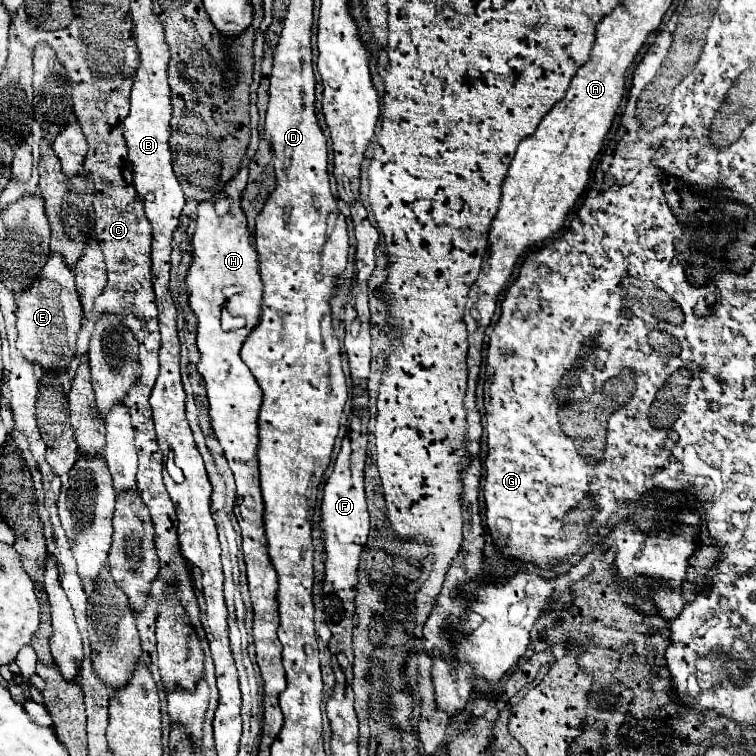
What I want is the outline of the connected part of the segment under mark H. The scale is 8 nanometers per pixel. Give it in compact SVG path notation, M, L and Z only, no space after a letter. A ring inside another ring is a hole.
M266 23L260 25L256 31L254 41L254 83L252 83L252 105L250 105L250 129L252 139L246 151L246 157L242 161L240 171L224 185L226 193L238 195L238 199L232 197L230 211L226 215L216 215L214 205L210 201L202 201L196 211L196 231L192 237L192 263L186 273L186 289L188 289L188 301L190 309L194 311L198 319L198 349L202 353L198 361L198 371L204 377L206 391L208 391L208 403L210 403L210 417L212 417L212 429L224 449L224 455L228 459L230 469L258 469L256 459L256 445L258 445L258 405L262 403L262 391L258 389L258 383L254 381L254 375L246 369L246 365L240 361L240 347L246 335L254 329L260 317L260 301L262 301L262 281L258 275L258 257L256 249L250 243L246 217L240 209L240 195L246 187L248 179L248 161L252 159L254 151L258 149L258 111L254 105L254 91L260 81L260 61L262 61L262 43L264 43L264 31L268 29ZM226 287L238 287L240 293L234 293L232 297L224 295ZM226 307L228 313L234 317L244 317L246 325L224 331L220 325L220 309Z

